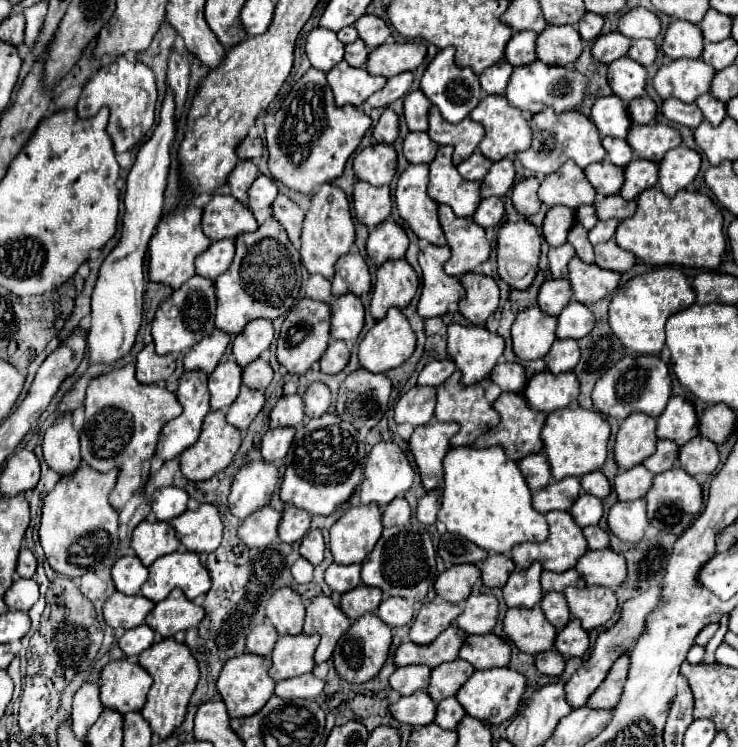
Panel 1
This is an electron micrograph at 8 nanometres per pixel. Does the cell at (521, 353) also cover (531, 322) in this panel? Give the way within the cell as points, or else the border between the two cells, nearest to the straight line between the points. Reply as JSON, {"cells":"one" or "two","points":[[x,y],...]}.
{"cells":"one","points":[[529,338]]}

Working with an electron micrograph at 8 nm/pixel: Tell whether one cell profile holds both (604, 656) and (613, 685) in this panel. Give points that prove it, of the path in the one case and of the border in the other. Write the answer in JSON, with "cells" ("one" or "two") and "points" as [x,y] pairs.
{"cells":"two","points":[[587,705],[587,700],[605,681],[615,660],[620,658],[625,652],[630,651]]}

